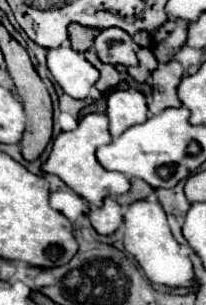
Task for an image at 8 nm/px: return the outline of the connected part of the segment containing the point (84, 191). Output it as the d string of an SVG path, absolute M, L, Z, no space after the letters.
M87 114L79 126L71 132L61 132L51 148L51 154L47 158L47 162L41 166L43 172L55 174L59 176L73 192L77 192L81 198L85 198L87 202L101 206L101 202L107 196L119 196L125 194L131 184L127 186L127 176L121 172L109 172L105 170L97 158L95 152L101 144L109 144L111 142L111 134L109 134L109 118L105 114Z

